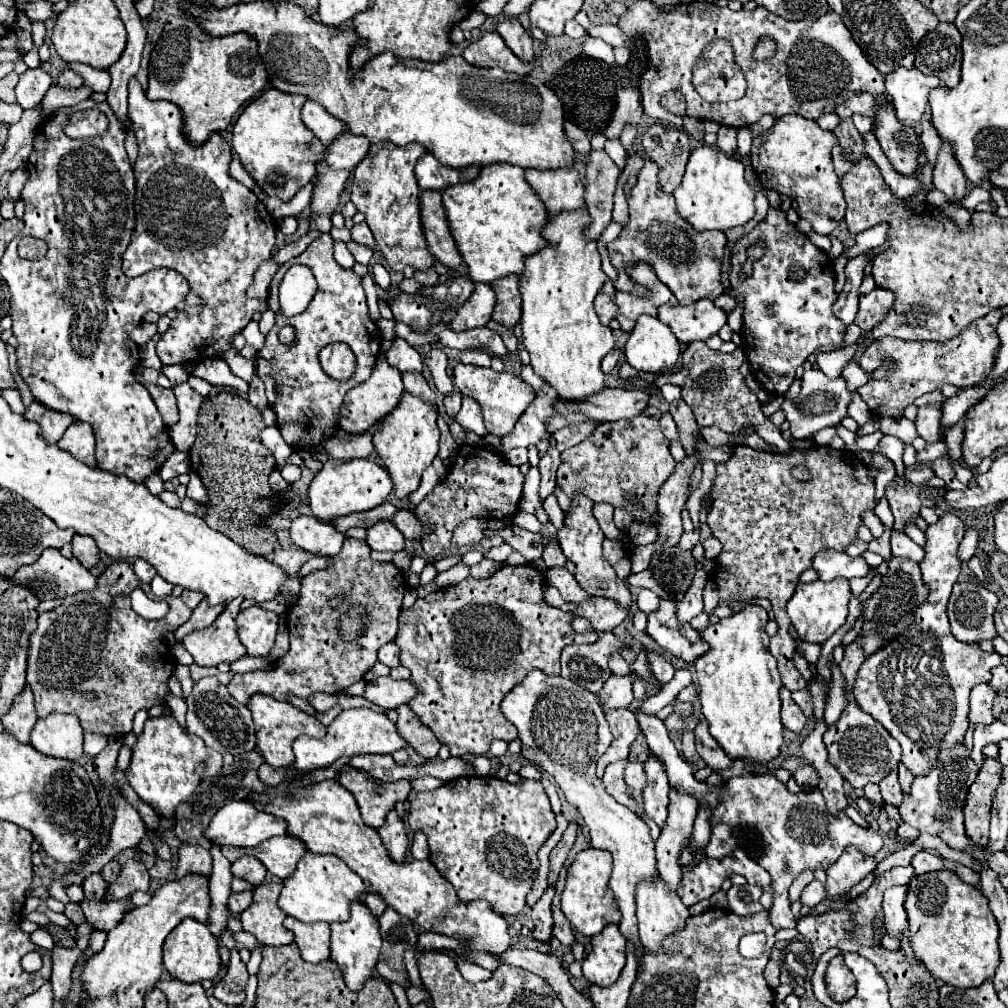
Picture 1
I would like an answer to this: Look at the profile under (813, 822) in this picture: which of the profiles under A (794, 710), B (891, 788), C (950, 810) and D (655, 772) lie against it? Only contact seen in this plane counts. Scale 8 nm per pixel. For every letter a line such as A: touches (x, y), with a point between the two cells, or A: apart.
A: apart
B: apart
C: apart
D: touches (664, 769)

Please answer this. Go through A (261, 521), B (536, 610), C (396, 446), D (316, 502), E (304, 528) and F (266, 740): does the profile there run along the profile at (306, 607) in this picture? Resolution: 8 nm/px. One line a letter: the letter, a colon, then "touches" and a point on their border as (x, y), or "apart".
A: apart
B: touches (398, 625)
C: apart
D: apart
E: touches (340, 549)
F: touches (268, 696)

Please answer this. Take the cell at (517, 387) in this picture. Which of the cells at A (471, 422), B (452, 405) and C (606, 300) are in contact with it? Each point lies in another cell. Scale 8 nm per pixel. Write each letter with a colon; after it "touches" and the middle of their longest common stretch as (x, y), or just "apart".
A: touches (481, 411)
B: touches (459, 392)
C: apart

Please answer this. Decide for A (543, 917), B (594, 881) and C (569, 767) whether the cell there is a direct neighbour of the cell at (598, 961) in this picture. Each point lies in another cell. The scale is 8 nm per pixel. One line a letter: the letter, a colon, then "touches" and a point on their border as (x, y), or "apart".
A: apart
B: touches (604, 927)
C: touches (621, 933)

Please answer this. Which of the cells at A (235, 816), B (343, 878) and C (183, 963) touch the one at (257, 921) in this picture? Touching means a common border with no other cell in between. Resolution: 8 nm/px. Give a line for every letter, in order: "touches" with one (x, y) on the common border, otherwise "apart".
A: apart
B: touches (277, 900)
C: apart

